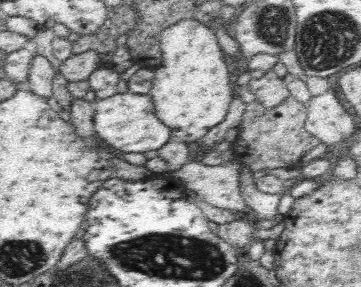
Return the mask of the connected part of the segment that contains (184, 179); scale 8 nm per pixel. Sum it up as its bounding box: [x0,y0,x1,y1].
[170,159,247,215]

